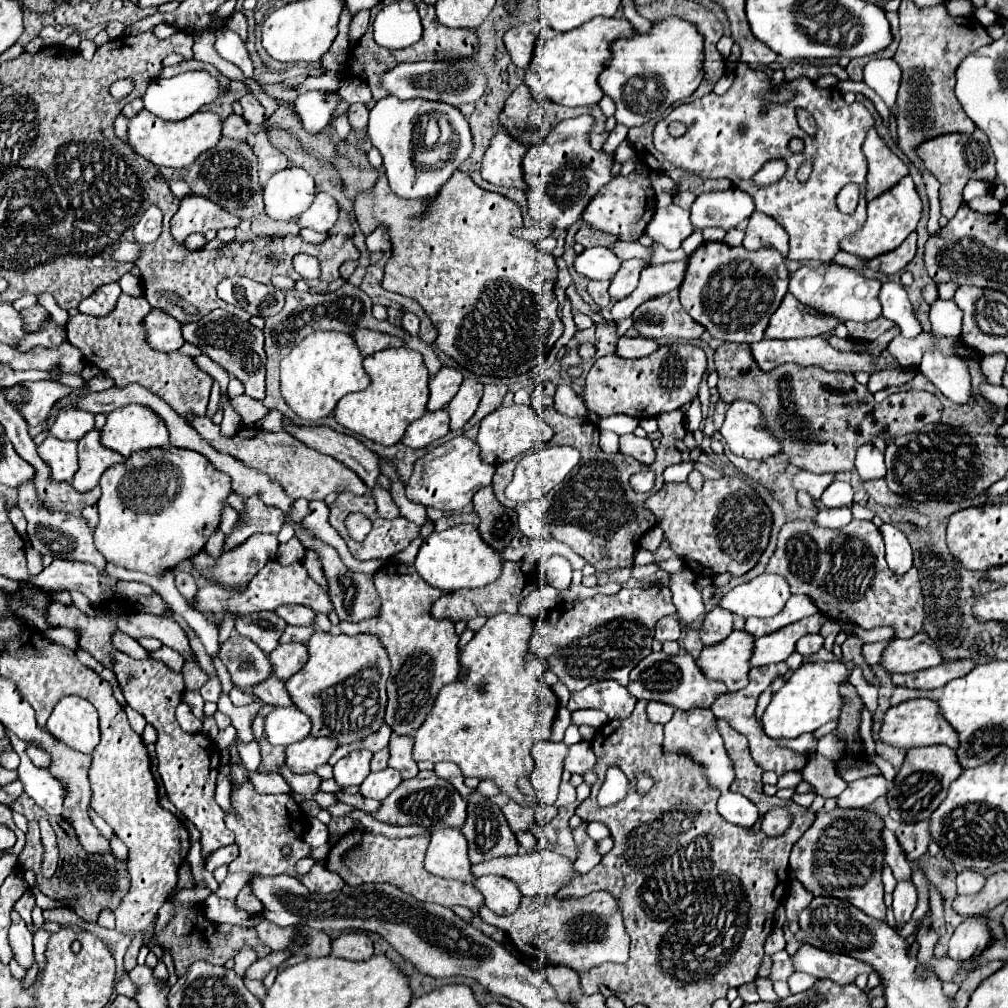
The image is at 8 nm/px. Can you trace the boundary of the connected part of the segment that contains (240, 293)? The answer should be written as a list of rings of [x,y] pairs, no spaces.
[[[231,276],[219,282],[217,296],[233,306],[247,310],[251,316],[273,316],[281,312],[285,292],[273,284],[259,284],[243,276]]]

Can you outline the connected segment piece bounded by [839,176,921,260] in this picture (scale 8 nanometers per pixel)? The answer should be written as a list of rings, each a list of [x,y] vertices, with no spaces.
[[[907,176],[895,188],[887,190],[887,194],[881,194],[879,198],[875,198],[875,200],[871,200],[867,204],[867,220],[865,220],[865,224],[857,232],[845,236],[839,242],[839,248],[843,252],[855,254],[859,258],[871,260],[875,256],[881,256],[881,254],[891,252],[897,246],[901,246],[901,242],[911,232],[915,232],[919,218],[921,218],[921,200],[919,200],[919,194],[915,192],[915,184],[913,184],[911,176]]]

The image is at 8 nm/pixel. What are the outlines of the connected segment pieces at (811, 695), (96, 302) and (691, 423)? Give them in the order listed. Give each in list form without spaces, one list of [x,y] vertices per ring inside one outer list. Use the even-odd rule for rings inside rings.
[[[817,662],[817,664],[803,664],[795,670],[785,686],[773,694],[771,704],[765,708],[761,722],[763,730],[769,738],[797,738],[805,732],[815,732],[823,724],[839,718],[841,712],[841,694],[839,686],[847,676],[847,668],[841,662]]]
[[[117,282],[101,286],[95,294],[91,294],[91,298],[85,298],[79,304],[79,312],[95,316],[95,318],[103,318],[103,316],[113,312],[119,296],[121,296],[121,288]]]
[[[698,395],[690,403],[687,411],[684,412],[684,426],[686,431],[695,432],[699,429],[702,421],[701,404]]]

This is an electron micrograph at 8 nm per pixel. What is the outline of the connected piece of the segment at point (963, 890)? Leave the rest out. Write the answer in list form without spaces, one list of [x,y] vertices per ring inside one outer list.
[[[963,870],[957,874],[957,894],[977,894],[985,886],[985,876],[975,870]]]

